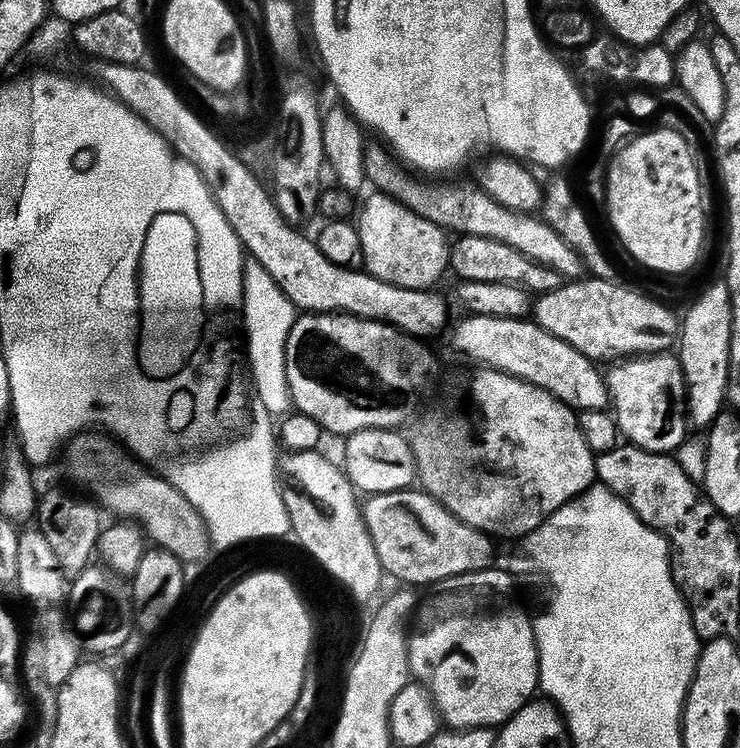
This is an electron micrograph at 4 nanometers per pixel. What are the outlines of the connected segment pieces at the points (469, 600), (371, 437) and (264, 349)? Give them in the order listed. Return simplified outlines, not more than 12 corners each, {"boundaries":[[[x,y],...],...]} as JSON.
{"boundaries":[[[499,566],[423,597],[408,671],[445,725],[537,695],[532,617]],[[367,428],[343,441],[344,475],[360,494],[417,483],[403,431]],[[244,262],[242,348],[268,413],[292,408],[286,338],[298,309]]]}

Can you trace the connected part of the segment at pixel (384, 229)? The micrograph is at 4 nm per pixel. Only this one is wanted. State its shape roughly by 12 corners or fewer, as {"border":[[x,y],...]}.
{"border":[[384,192],[354,223],[372,277],[427,291],[449,267],[445,229]]}

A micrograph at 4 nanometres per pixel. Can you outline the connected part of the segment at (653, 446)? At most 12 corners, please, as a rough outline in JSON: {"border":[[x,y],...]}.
{"border":[[671,351],[606,372],[627,443],[675,453],[690,432]]}

